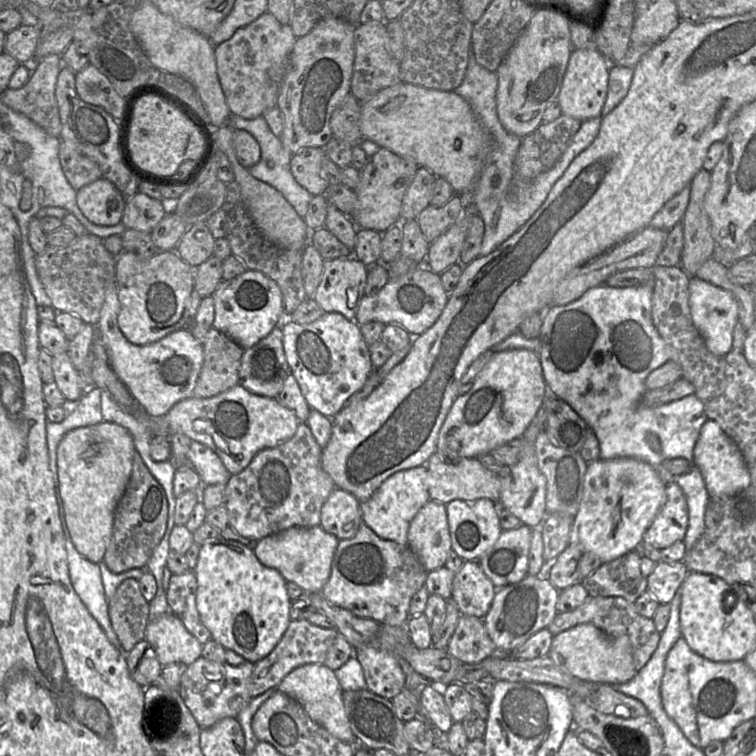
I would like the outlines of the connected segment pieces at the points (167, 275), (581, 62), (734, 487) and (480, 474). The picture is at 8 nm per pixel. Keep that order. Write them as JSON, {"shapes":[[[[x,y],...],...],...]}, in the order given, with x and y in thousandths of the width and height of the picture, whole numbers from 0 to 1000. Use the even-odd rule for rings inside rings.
{"shapes":[[[[231,331],[213,332],[198,341],[163,332],[153,340],[153,377],[159,413],[156,430],[171,452],[193,456],[213,450],[237,435],[247,435],[247,397],[257,384],[258,354],[245,347]]],[[[787,60],[758,65],[738,126],[743,151],[769,160],[792,155],[803,128],[807,83]]],[[[937,554],[930,561],[917,603],[918,615],[930,630],[939,660],[972,655],[993,642],[993,631],[979,594],[947,558]]],[[[575,598],[565,610],[563,616],[569,661],[591,667],[599,661],[627,664],[635,659],[646,659],[653,664],[661,664],[661,632],[642,619],[632,606],[610,606],[602,611],[591,611]]]]}

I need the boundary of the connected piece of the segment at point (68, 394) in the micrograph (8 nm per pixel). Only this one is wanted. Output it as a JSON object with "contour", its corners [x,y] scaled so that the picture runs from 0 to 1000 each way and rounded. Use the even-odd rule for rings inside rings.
{"contour":[[[90,466],[70,470],[71,505],[89,530],[103,530],[115,516],[110,497],[97,484]]]}

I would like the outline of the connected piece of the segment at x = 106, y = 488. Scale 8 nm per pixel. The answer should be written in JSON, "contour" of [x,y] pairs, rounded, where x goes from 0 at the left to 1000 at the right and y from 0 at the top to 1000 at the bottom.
{"contour":[[[140,557],[97,567],[77,589],[77,634],[91,706],[102,730],[123,745],[136,742],[146,718],[151,680],[175,626],[177,598],[173,573]]]}

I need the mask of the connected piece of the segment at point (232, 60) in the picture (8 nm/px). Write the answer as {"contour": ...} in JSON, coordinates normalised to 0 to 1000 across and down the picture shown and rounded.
{"contour":[[[352,16],[332,32],[315,38],[303,53],[284,61],[288,104],[306,153],[333,159],[366,139],[393,52],[384,32],[372,32]]]}

